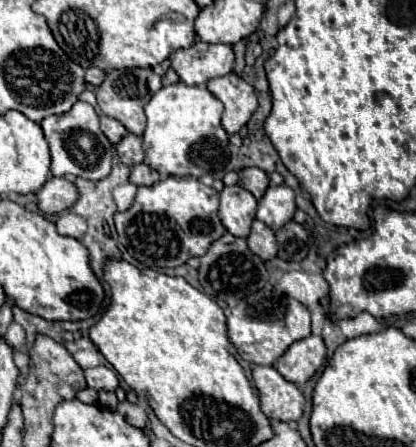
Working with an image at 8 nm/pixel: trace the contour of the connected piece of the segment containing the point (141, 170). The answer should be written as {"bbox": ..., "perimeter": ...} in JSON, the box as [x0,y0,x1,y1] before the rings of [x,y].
{"bbox":[130,164,160,186],"perimeter":[[[136,164],[132,166],[132,172],[130,172],[130,182],[136,184],[136,186],[150,186],[154,182],[160,180],[160,174],[156,170],[152,170],[148,164]]]}

